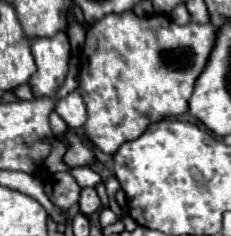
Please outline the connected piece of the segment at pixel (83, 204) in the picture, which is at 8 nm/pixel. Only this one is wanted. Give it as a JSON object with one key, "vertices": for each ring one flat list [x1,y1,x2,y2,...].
{"vertices":[[86,187,86,189,82,189,82,191,80,191,78,207,80,207,80,211,82,211,84,215,92,215,92,213,96,213,96,211,102,207,102,203,100,203,100,199,98,199,96,191,94,191,94,189,90,189,90,187]]}

